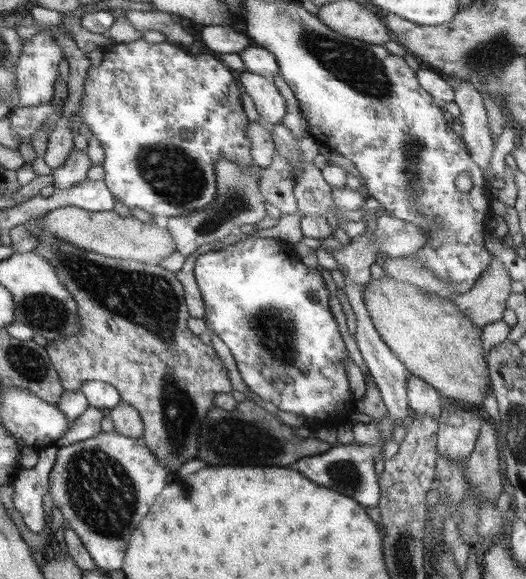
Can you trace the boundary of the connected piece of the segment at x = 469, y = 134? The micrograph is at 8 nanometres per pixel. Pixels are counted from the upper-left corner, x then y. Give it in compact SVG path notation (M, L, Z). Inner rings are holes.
M456 84L454 102L462 112L458 121L463 126L462 138L471 157L489 171L495 145L488 127L487 111L481 91L475 84Z

